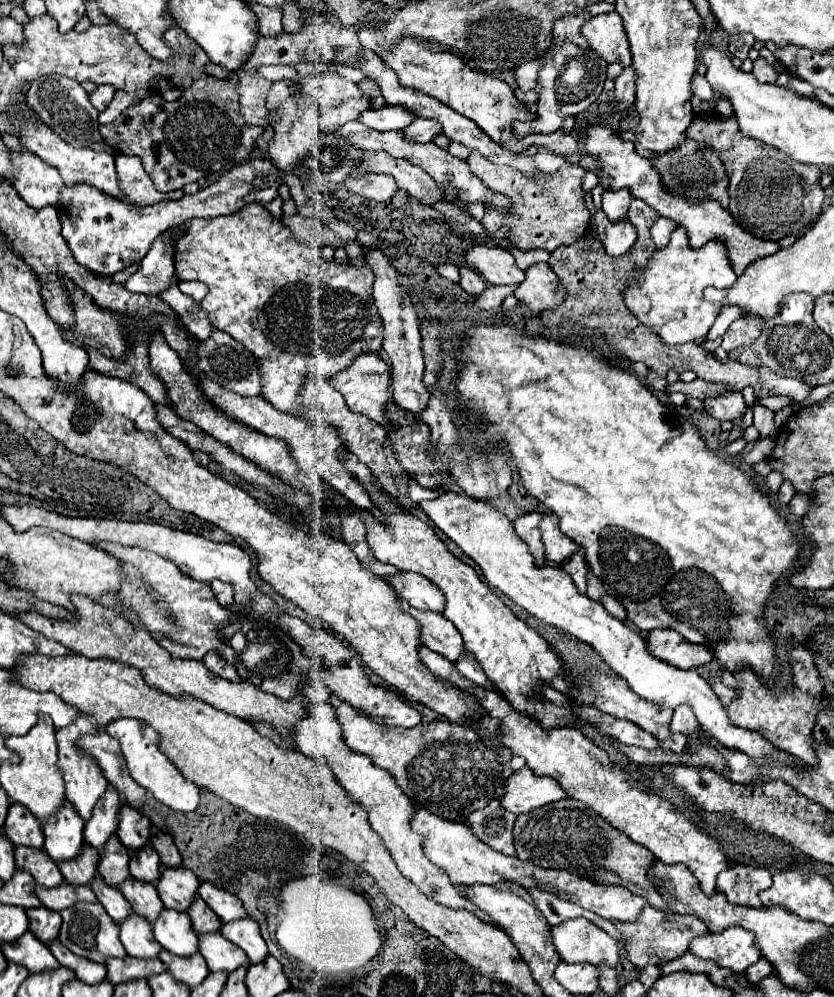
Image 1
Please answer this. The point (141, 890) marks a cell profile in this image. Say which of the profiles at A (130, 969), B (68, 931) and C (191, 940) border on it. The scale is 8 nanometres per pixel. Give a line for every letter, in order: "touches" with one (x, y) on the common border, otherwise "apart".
A: apart
B: apart
C: touches (158, 914)

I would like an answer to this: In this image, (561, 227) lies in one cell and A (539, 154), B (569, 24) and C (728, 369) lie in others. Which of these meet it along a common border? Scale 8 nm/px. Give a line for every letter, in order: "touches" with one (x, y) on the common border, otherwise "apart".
A: touches (555, 171)
B: apart
C: touches (571, 243)

